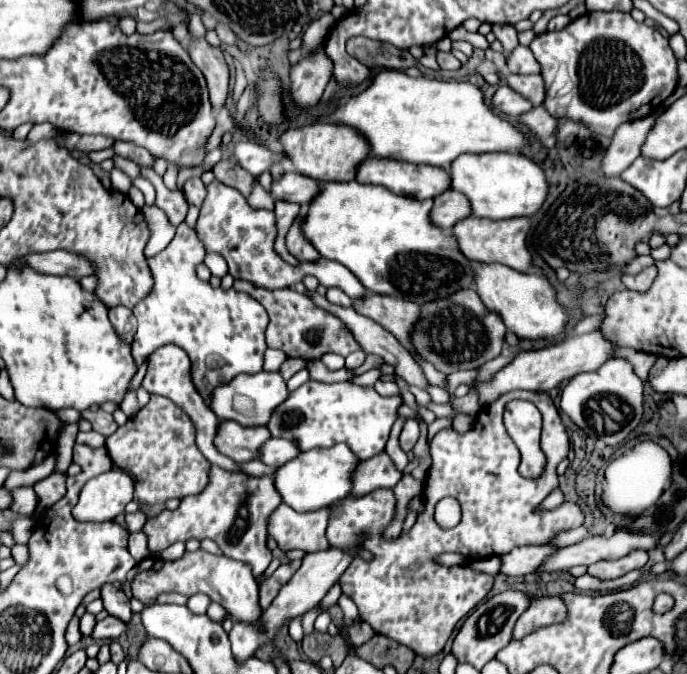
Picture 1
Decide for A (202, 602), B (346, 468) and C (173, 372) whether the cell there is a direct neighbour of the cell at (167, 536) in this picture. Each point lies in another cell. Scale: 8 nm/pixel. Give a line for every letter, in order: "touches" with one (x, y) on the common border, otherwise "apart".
A: apart
B: touches (276, 489)
C: touches (226, 469)

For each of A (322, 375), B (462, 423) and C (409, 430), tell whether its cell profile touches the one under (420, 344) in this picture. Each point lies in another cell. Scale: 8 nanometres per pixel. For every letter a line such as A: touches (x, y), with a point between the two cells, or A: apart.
A: apart
B: apart
C: apart

